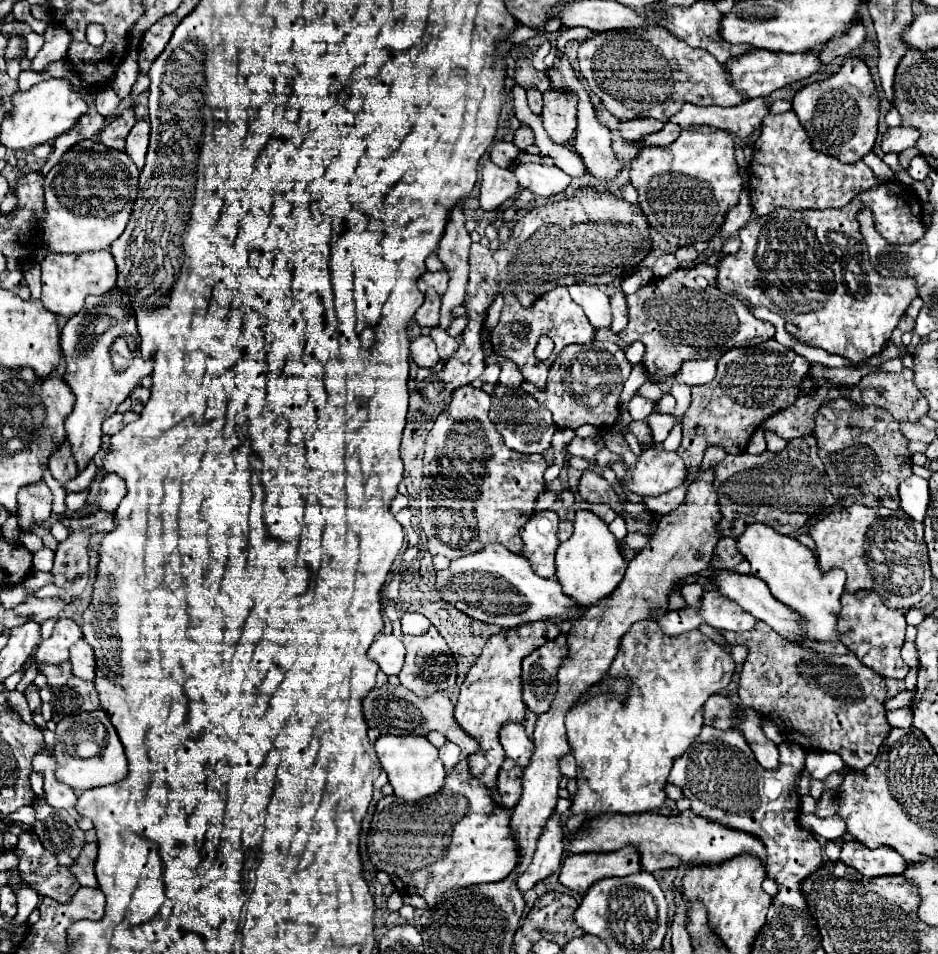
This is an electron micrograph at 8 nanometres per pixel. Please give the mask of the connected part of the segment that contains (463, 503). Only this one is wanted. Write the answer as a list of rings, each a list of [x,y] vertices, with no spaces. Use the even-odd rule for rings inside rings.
[[[462,386],[454,392],[452,402],[428,432],[424,480],[420,484],[420,528],[426,538],[440,538],[440,542],[448,542],[448,546],[468,546],[468,542],[472,542],[472,552],[478,552],[486,542],[500,542],[510,552],[520,552],[522,540],[518,530],[534,514],[536,498],[546,484],[542,474],[548,464],[540,454],[528,456],[504,446],[504,440],[488,418],[488,408],[490,396],[484,390]]]

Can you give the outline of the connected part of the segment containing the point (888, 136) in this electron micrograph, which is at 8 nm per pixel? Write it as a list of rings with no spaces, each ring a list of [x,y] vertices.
[[[904,126],[888,128],[882,134],[882,152],[884,154],[888,154],[888,152],[900,154],[902,150],[912,148],[918,138],[920,138],[920,132],[916,128],[904,128]]]

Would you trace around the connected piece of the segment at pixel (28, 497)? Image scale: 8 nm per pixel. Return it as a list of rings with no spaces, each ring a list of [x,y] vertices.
[[[44,482],[36,486],[24,486],[18,494],[18,526],[28,530],[32,524],[44,524],[50,520],[52,492]]]

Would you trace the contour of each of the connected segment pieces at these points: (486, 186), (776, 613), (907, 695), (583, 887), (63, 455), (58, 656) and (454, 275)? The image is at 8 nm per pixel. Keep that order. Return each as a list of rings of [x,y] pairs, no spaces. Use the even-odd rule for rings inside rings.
[[[486,160],[484,168],[482,168],[480,208],[482,210],[496,210],[516,192],[518,192],[516,176],[510,170],[496,166],[492,160]]]
[[[716,570],[716,576],[712,578],[712,582],[716,584],[718,592],[724,594],[726,598],[734,600],[736,604],[740,604],[746,612],[750,612],[754,618],[766,622],[774,632],[778,632],[782,638],[786,638],[788,642],[798,644],[800,640],[806,638],[804,628],[800,628],[800,614],[796,614],[790,606],[784,606],[782,602],[778,602],[776,598],[772,598],[768,586],[764,586],[764,582],[760,578],[754,576],[744,576],[744,574],[736,574],[736,572],[728,572],[728,570]]]
[[[902,690],[900,694],[896,694],[894,698],[886,700],[886,708],[904,708],[911,705],[915,692],[912,690]]]
[[[632,846],[610,854],[572,854],[560,868],[560,884],[574,892],[586,892],[596,880],[610,876],[628,876],[640,870],[638,852]]]
[[[64,440],[64,446],[60,446],[60,450],[56,450],[56,454],[52,454],[52,458],[48,460],[48,470],[52,472],[52,476],[60,484],[72,480],[78,474],[74,458],[72,458],[72,452],[70,452],[68,440]]]
[[[62,618],[56,622],[54,632],[48,640],[44,640],[36,650],[36,662],[48,662],[48,664],[62,664],[68,660],[68,648],[72,642],[82,640],[82,630],[74,620]]]
[[[458,202],[448,216],[448,226],[444,228],[444,234],[438,244],[438,258],[446,266],[450,274],[450,286],[446,294],[442,296],[442,310],[440,310],[440,326],[448,328],[452,322],[450,310],[454,306],[460,306],[466,296],[466,284],[468,284],[468,250],[470,250],[470,234],[464,226],[464,212],[462,202]]]

